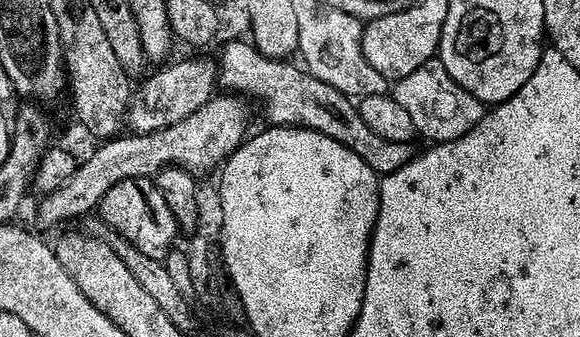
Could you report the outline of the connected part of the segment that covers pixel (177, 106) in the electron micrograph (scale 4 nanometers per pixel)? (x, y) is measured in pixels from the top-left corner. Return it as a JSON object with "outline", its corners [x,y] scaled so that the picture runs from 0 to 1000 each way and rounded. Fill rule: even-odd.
{"outline":[[[316,178],[291,202],[276,205],[247,267],[231,288],[221,323],[221,371],[234,401],[274,395],[319,359],[364,300],[374,261],[374,202],[353,178]],[[371,267],[371,270],[369,270]]]}

